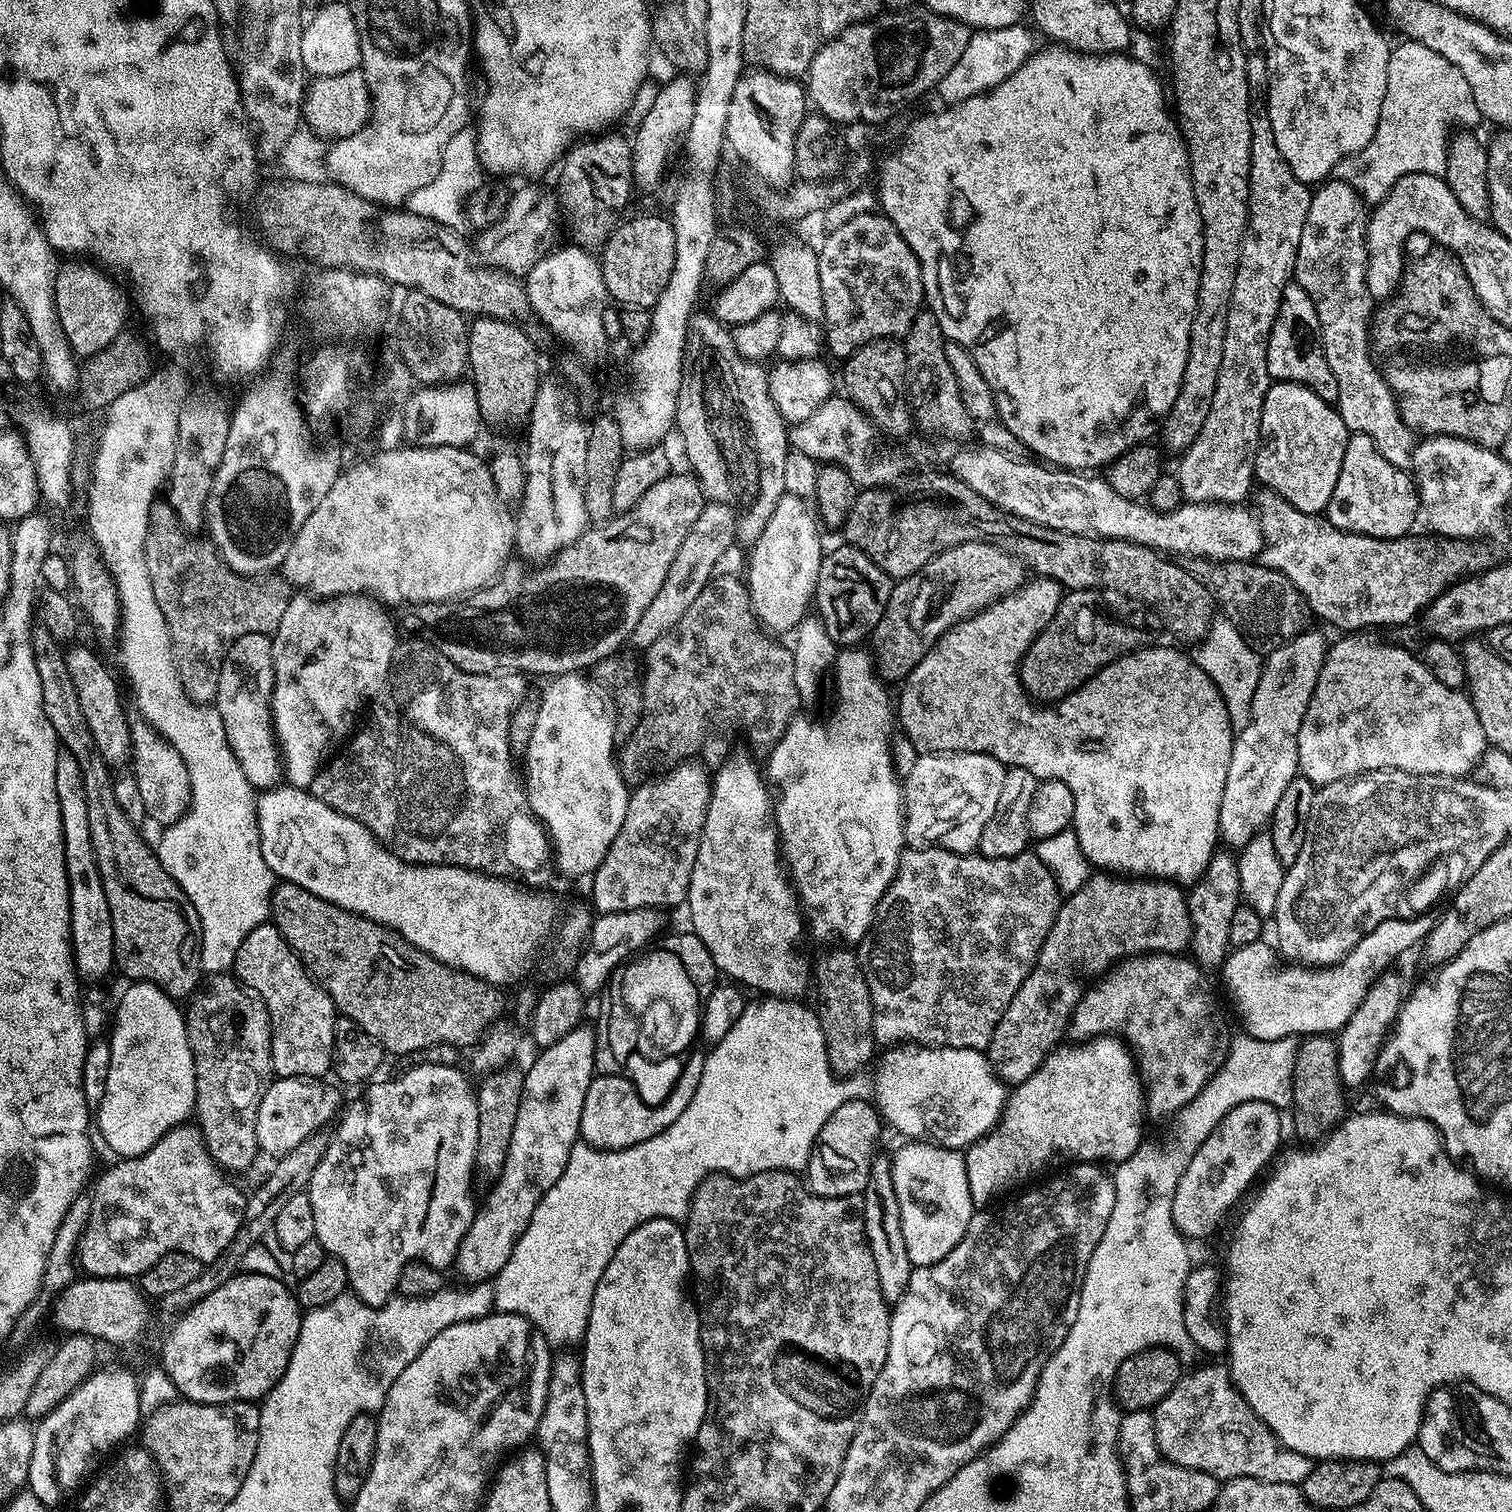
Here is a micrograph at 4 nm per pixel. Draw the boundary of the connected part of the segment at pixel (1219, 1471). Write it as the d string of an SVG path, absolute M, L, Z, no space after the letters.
M1212 1364L1197 1372L1189 1371L1192 1370L1185 1371L1154 1408L1156 1441L1163 1456L1178 1466L1215 1476L1221 1482L1254 1478L1303 1485L1313 1461L1281 1445L1242 1399L1227 1367Z

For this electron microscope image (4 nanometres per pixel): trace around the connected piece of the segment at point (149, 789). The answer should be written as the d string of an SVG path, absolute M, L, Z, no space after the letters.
M132 710L128 715L128 733L130 734L130 771L138 782L138 791L142 793L142 806L146 806L146 817L149 821L167 826L175 824L184 817L188 803L192 800L190 774L186 770L186 762L182 762L182 754L150 726L139 712Z

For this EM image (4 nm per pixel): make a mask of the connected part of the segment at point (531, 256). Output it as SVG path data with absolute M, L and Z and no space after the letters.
M528 182L525 188L511 193L506 214L494 226L483 229L479 233L478 255L485 264L499 270L509 272L512 276L527 277L528 271L543 256L557 247L556 239L560 236L560 220L562 209L557 193L547 192L539 188L539 183Z

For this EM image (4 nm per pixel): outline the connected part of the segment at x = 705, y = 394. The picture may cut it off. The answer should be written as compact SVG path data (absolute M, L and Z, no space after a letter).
M693 314L688 323L684 365L680 389L676 395L675 431L680 431L691 475L700 483L700 491L711 503L725 504L736 510L736 534L741 541L754 542L762 534L774 506L784 495L789 425L774 404L763 363L747 360L738 352L731 331L715 315Z

